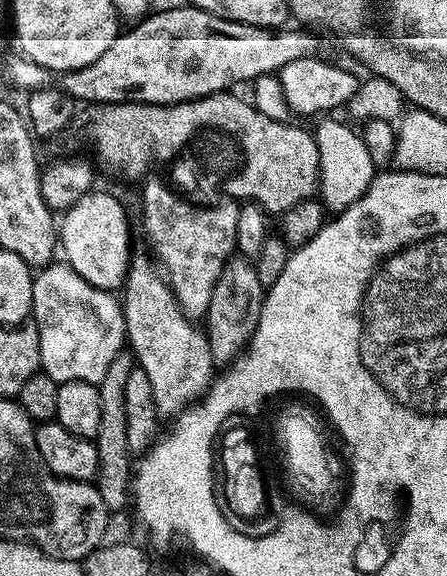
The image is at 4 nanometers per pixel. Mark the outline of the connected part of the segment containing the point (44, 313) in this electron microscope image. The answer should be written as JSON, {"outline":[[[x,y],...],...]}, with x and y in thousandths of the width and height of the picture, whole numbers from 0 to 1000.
{"outline":[[[119,453],[83,469],[72,488],[69,559],[85,571],[89,594],[89,635],[96,649],[123,665],[148,661],[192,661],[221,667],[246,641],[246,627],[273,615],[282,602],[277,578],[277,536],[271,521],[248,505],[230,505],[201,488],[183,488],[174,474],[141,453]]]}

